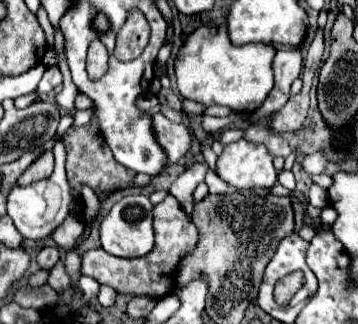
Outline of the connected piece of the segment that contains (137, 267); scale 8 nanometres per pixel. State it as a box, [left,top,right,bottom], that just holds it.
[81,195,197,299]

